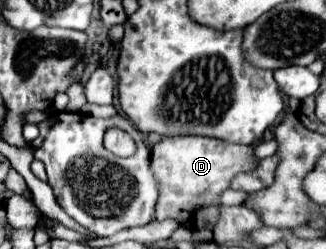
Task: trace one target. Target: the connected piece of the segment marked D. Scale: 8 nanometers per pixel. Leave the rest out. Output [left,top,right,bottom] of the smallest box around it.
[151,137,259,229]

